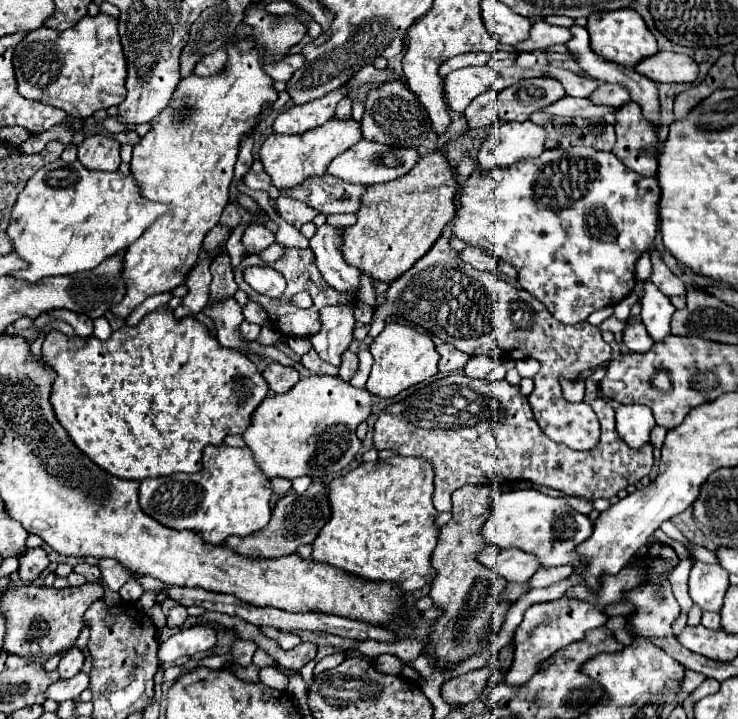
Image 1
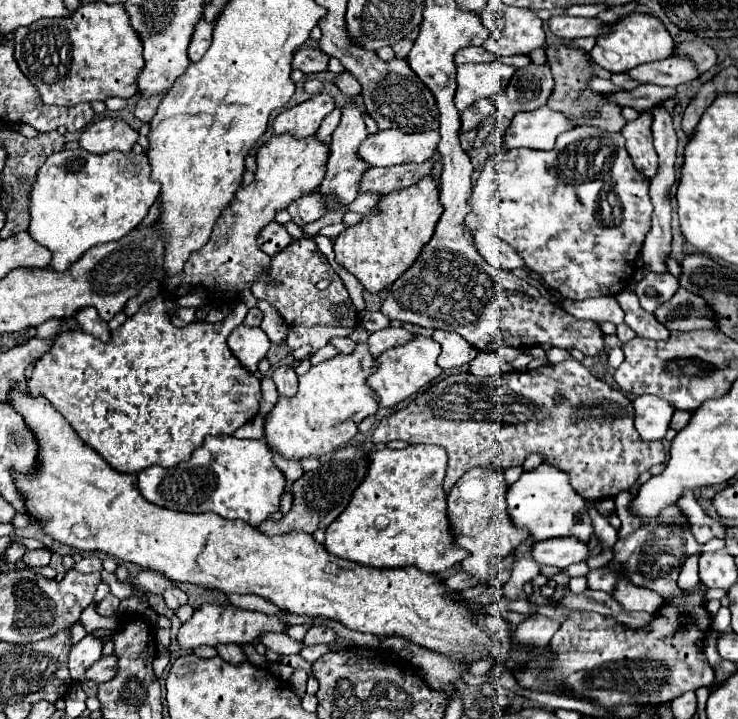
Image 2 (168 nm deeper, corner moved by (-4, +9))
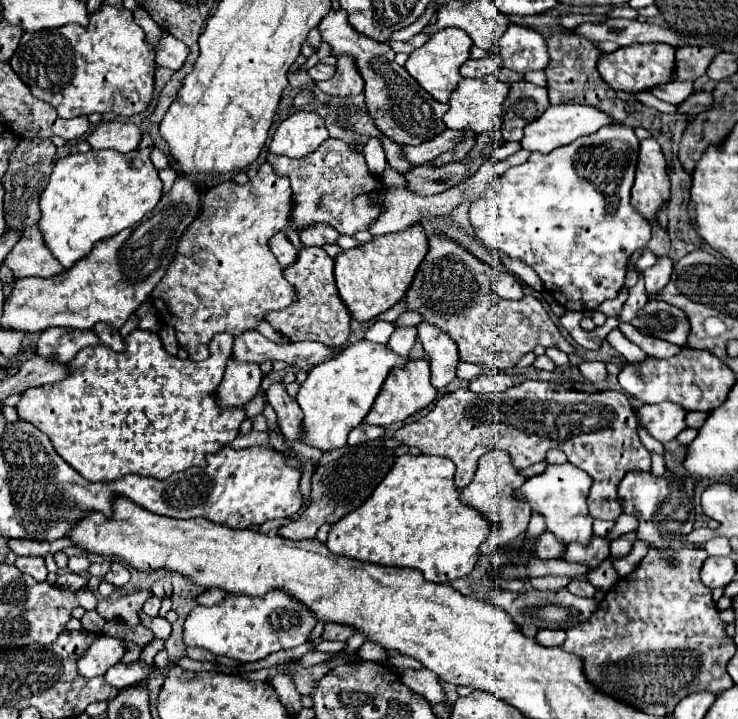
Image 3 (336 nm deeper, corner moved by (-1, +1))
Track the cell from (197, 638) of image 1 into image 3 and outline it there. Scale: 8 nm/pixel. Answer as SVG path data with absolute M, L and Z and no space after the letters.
M270 591L262 599L226 595L222 605L194 607L184 621L182 639L188 647L200 647L214 655L226 655L240 663L260 661L274 651L298 647L308 641L308 633L316 625L310 609L302 603L292 601L284 591Z

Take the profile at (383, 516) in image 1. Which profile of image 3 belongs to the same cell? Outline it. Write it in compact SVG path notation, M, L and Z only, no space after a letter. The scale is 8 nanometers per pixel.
M402 455L392 465L392 473L380 481L376 493L360 505L360 509L348 513L332 525L326 547L334 555L344 555L362 563L386 565L386 567L414 567L424 573L432 583L446 583L468 575L478 561L478 547L490 535L492 525L474 513L466 505L460 505L458 489L454 487L454 463L440 455Z

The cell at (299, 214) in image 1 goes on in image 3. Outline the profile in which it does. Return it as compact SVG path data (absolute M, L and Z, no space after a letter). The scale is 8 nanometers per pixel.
M312 225L310 229L302 229L298 233L298 237L306 247L310 247L310 245L322 247L326 243L336 243L340 233L336 229L332 229L330 225Z

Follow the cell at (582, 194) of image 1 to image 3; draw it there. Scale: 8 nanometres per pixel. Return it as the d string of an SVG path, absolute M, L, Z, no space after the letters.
M606 125L600 129L600 133L592 133L592 137L580 137L580 141L574 141L572 145L564 145L564 149L554 149L548 155L532 153L526 163L518 167L510 167L496 183L492 183L490 189L479 199L472 202L469 208L469 220L475 231L476 236L482 244L491 252L502 252L508 257L524 261L528 267L532 267L538 277L544 283L544 289L566 309L570 311L596 311L602 301L618 297L620 289L624 287L624 277L628 271L628 261L636 249L642 249L650 241L650 231L652 225L640 217L630 207L630 189L634 183L634 169L636 169L636 159L638 159L638 137L634 135L634 129L628 125Z

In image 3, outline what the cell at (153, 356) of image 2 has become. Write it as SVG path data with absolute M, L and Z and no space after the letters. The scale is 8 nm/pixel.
M134 329L124 341L126 351L116 353L106 345L82 349L66 363L68 377L64 377L64 381L28 389L28 393L22 393L16 409L20 419L30 421L46 433L56 453L88 481L116 481L130 473L166 479L192 465L206 465L204 455L218 453L234 441L240 423L246 419L242 407L222 409L216 401L216 389L222 381L226 359L232 355L232 341L230 333L218 333L210 341L210 357L192 361L170 355L158 333Z

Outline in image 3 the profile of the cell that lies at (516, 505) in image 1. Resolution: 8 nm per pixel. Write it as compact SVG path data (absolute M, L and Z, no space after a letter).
M572 463L564 465L548 465L544 473L528 477L520 489L516 489L514 499L520 503L526 503L532 507L532 511L540 513L546 521L546 529L556 535L558 541L564 543L588 543L592 537L592 517L586 507L588 489L592 485L592 479L582 469L574 467Z

